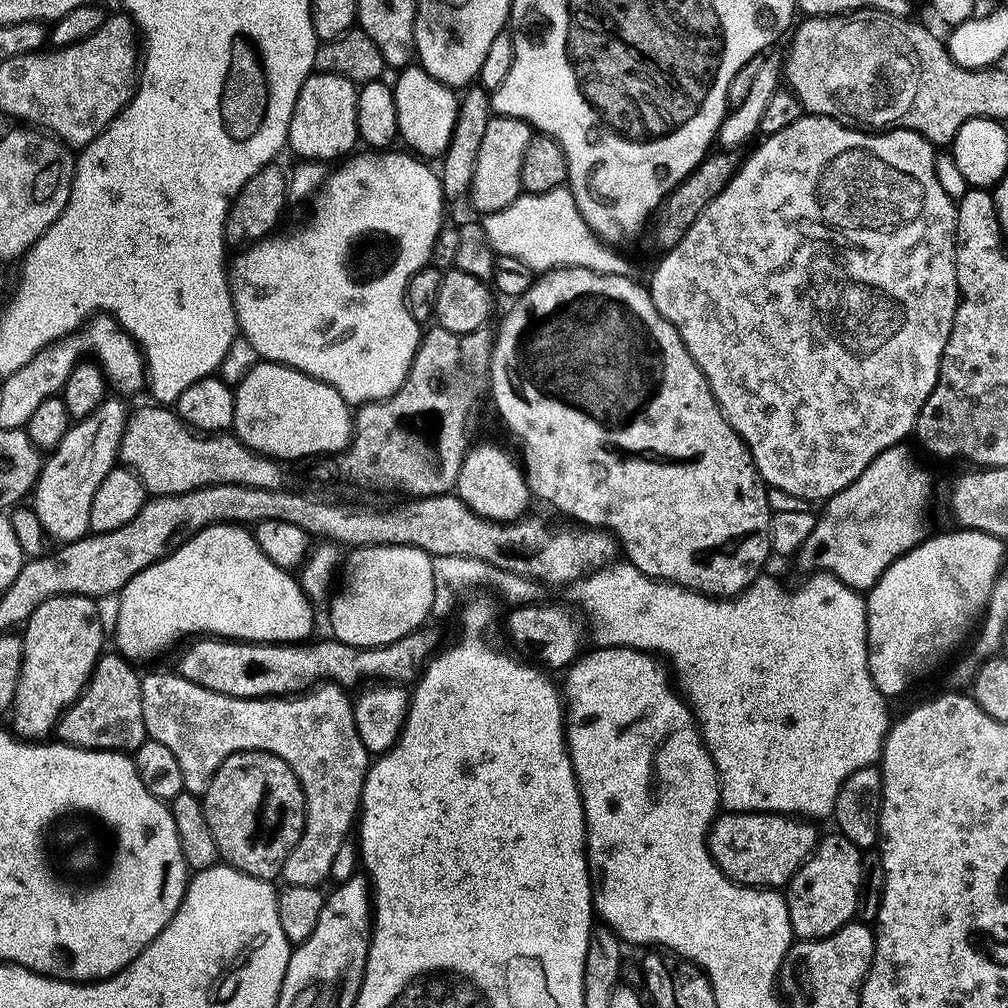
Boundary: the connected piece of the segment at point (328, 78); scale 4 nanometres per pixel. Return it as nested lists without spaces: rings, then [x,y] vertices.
[[[325,72],[308,76],[298,94],[298,102],[294,102],[287,147],[293,148],[301,161],[329,162],[339,156],[347,157],[353,151],[351,148],[357,147],[359,138],[357,85],[346,78]]]

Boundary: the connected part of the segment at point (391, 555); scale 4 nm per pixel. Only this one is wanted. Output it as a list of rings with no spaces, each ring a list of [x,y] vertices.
[[[401,544],[356,546],[349,552],[352,553],[349,556],[347,553],[343,561],[342,579],[331,597],[332,605],[328,608],[328,620],[332,623],[331,635],[335,639],[355,648],[377,648],[398,642],[398,638],[406,638],[406,634],[425,627],[427,620],[424,619],[433,615],[434,602],[434,566],[427,552]]]

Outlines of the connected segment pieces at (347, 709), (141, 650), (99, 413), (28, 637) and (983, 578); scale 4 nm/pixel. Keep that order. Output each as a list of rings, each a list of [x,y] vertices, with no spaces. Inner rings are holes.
[[[169,670],[169,672],[152,672],[149,676],[145,675],[141,679],[140,685],[142,686],[142,718],[146,722],[146,730],[151,739],[162,742],[162,746],[166,746],[174,754],[174,759],[178,761],[178,767],[182,770],[182,782],[184,783],[185,792],[203,797],[206,786],[210,786],[210,778],[216,773],[218,766],[222,766],[224,759],[235,752],[269,752],[278,758],[282,758],[282,762],[289,764],[304,791],[304,833],[298,842],[298,846],[290,854],[290,858],[286,858],[282,880],[284,880],[283,883],[285,885],[293,884],[294,886],[310,886],[311,888],[323,885],[323,880],[327,881],[331,877],[334,858],[338,855],[338,850],[342,850],[342,846],[349,839],[348,831],[351,828],[353,831],[354,825],[357,823],[364,776],[368,773],[368,765],[370,763],[370,753],[366,750],[366,746],[362,746],[362,738],[358,738],[358,730],[354,726],[353,701],[350,696],[348,700],[347,694],[344,693],[347,691],[341,685],[321,682],[311,690],[305,690],[287,698],[269,698],[266,700],[230,698],[226,694],[214,694],[214,690],[202,690],[202,686],[194,686],[194,682],[182,678],[172,670]]]
[[[209,524],[201,532],[196,532],[187,537],[183,543],[173,548],[167,556],[154,561],[146,570],[134,574],[134,578],[130,578],[130,582],[126,582],[126,586],[120,589],[118,599],[120,599],[120,605],[116,608],[115,651],[133,662],[152,660],[155,656],[162,655],[167,648],[174,647],[173,649],[175,649],[185,638],[200,638],[205,634],[230,640],[253,640],[259,644],[291,644],[307,641],[311,637],[308,635],[312,632],[312,608],[314,608],[314,604],[313,601],[308,599],[308,595],[300,589],[297,577],[287,568],[274,566],[274,562],[270,562],[270,558],[266,558],[266,554],[262,554],[262,550],[258,550],[255,535],[247,527],[239,524]]]
[[[106,398],[85,420],[75,421],[69,427],[66,438],[58,442],[56,448],[47,453],[40,469],[40,476],[36,479],[34,497],[36,496],[36,516],[40,519],[40,524],[56,539],[56,542],[67,542],[70,540],[81,540],[89,535],[90,529],[90,502],[94,502],[94,490],[106,478],[106,474],[118,460],[120,450],[120,439],[124,433],[124,428],[128,424],[130,408],[127,408],[120,400]]]
[[[55,596],[42,602],[42,606],[38,606],[38,610],[34,610],[34,614],[30,614],[30,618],[23,625],[24,657],[16,691],[16,703],[11,713],[11,727],[15,735],[29,742],[47,737],[44,735],[47,732],[49,735],[55,729],[60,715],[80,697],[80,691],[88,685],[94,666],[105,651],[104,624],[100,621],[100,612],[96,609],[96,604],[97,601],[91,596]]]
[[[971,530],[955,531],[944,532],[941,536],[929,535],[921,540],[915,548],[899,556],[867,593],[870,678],[874,678],[874,686],[878,686],[886,698],[902,695],[939,656],[954,651],[964,639],[969,639],[984,609],[988,607],[988,599],[996,579],[1000,577],[1000,569],[1005,567],[1006,544],[1000,537]]]

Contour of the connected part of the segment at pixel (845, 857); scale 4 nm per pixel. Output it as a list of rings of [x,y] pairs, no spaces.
[[[839,830],[819,837],[816,849],[792,875],[786,886],[788,917],[793,937],[820,940],[839,930],[855,917],[859,879],[862,878],[862,850]]]

